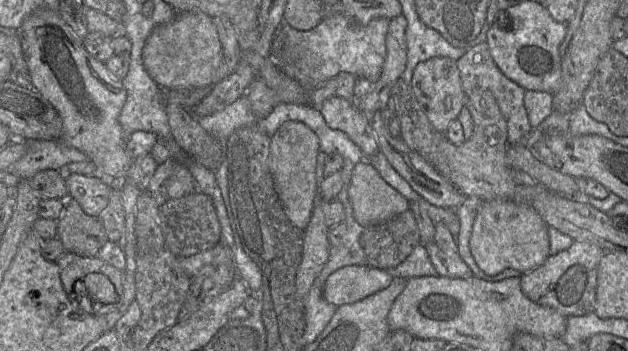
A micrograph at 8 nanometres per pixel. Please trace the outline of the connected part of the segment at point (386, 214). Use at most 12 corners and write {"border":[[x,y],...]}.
{"border":[[366,158],[352,171],[349,196],[363,227],[388,221],[410,201]]}

